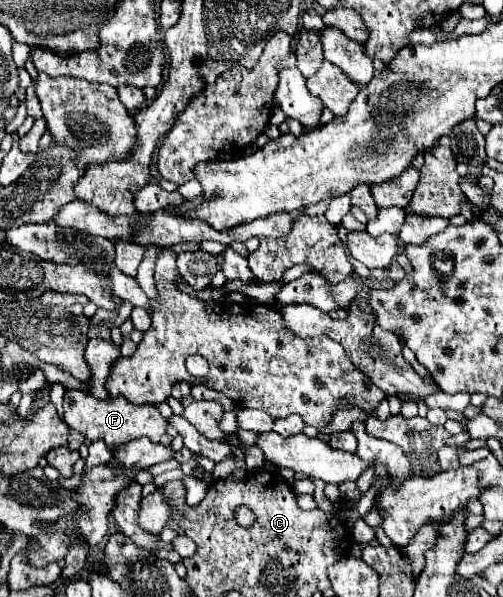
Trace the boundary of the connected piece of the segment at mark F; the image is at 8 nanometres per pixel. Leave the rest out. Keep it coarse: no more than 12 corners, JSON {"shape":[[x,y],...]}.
{"shape":[[67,390],[63,420],[111,450],[147,436],[167,420],[153,404],[123,396],[95,400]]}

